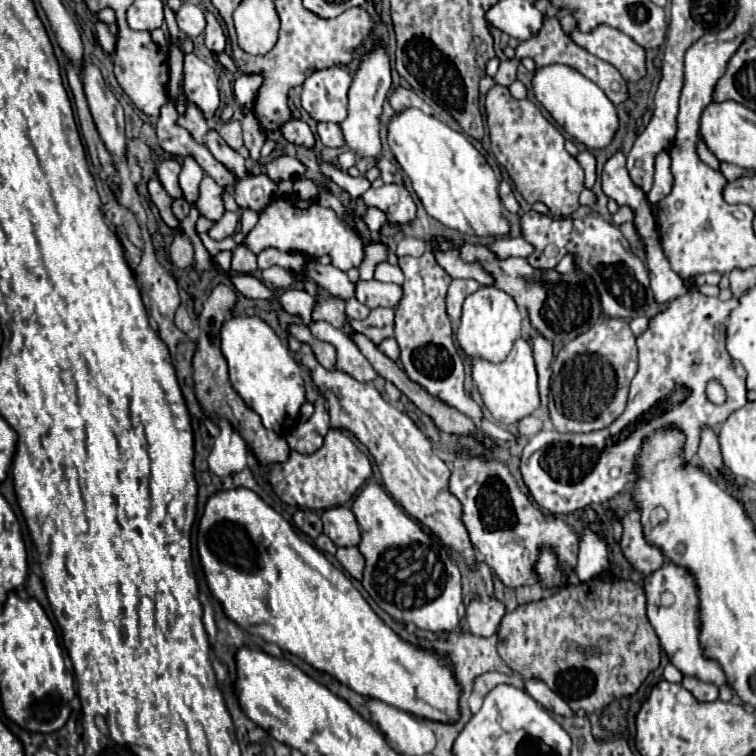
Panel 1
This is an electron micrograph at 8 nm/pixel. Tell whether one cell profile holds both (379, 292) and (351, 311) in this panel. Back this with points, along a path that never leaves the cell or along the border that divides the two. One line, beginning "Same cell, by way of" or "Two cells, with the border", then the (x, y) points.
Two cells, with the border (355, 298), (358, 301), (360, 301), (360, 303), (363, 303), (364, 305), (366, 305), (366, 307), (368, 307), (368, 309), (371, 310)

